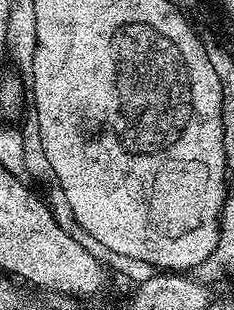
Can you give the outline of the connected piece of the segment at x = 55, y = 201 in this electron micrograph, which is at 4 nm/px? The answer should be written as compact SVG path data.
M32 109L28 110L24 114L22 123L23 124L20 124L19 130L23 137L24 167L26 174L30 174L45 185L46 189L45 193L43 192L43 195L46 204L49 205L55 215L55 221L59 224L59 227L63 228L63 231L65 231L67 235L70 235L75 243L79 243L79 245L108 272L111 272L112 274L113 272L117 273L125 280L131 282L131 285L138 285L144 282L146 277L142 274L142 266L144 264L142 260L131 259L129 255L122 255L117 251L113 251L111 247L106 247L103 243L99 243L99 239L95 238L93 235L87 234L87 231L83 231L83 227L79 226L79 221L75 219L74 211L71 209L71 203L68 202L67 195L64 194L63 189L58 183L57 177L54 175L54 171L51 168L51 163L48 162L47 153L43 148L42 132L39 128L37 113Z

